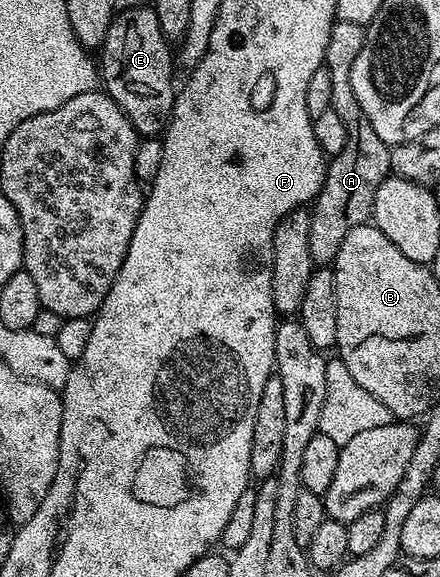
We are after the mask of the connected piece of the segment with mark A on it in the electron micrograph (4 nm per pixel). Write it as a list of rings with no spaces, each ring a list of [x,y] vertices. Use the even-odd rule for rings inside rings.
[[[341,47],[341,59],[333,59],[325,64],[332,86],[330,110],[341,117],[347,136],[345,149],[334,152],[328,162],[323,187],[315,196],[309,211],[309,253],[317,265],[334,264],[337,249],[341,249],[341,241],[349,237],[349,229],[364,226],[372,218],[371,210],[377,189],[381,181],[391,175],[391,147],[381,141],[381,137],[377,137],[373,125],[369,125],[369,117],[365,117],[357,101],[357,93],[353,93],[353,61],[357,61],[357,49],[362,48]]]

